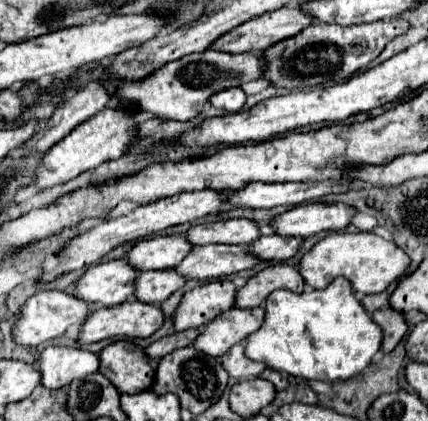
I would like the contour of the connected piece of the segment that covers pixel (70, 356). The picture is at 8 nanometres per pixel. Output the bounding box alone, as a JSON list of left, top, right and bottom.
[38,346,100,388]

